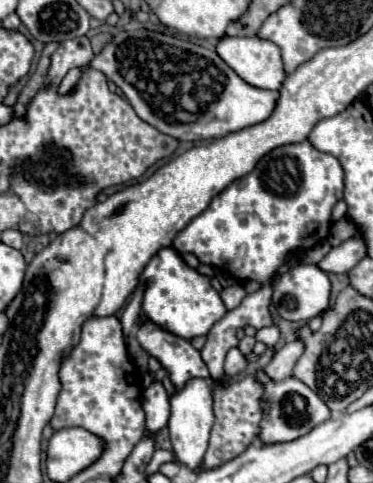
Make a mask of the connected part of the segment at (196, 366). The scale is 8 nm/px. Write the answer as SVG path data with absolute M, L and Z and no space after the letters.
M140 322L136 338L148 356L156 358L168 372L176 392L182 390L192 378L210 378L200 352L188 340L172 336L170 332L164 332L148 322Z

